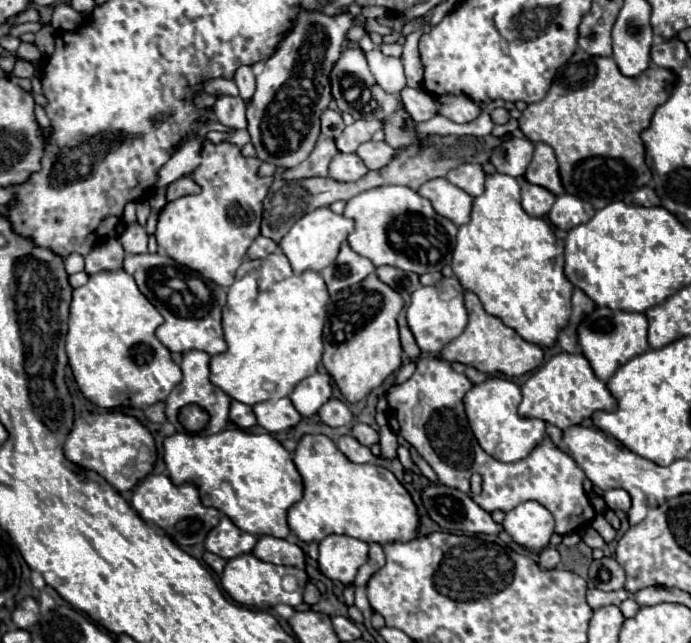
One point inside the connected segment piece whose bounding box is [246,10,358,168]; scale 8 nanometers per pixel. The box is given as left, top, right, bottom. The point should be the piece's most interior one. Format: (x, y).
(293, 90)

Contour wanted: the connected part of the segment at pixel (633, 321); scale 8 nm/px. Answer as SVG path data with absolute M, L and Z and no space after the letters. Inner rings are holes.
M594 308L594 312L588 314L578 324L578 346L584 358L590 362L596 378L606 382L616 372L616 366L620 366L620 362L628 362L628 358L634 358L636 354L644 354L644 350L650 348L646 332L648 332L648 320L644 314Z

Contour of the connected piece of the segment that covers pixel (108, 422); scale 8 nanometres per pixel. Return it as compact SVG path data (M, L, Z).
M120 412L90 414L76 426L76 438L68 438L64 444L64 454L70 462L84 470L94 470L118 492L132 490L142 482L156 462L156 446L152 434L132 416Z

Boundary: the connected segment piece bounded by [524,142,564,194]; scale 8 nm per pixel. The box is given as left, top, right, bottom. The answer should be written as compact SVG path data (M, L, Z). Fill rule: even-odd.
M538 142L534 146L534 156L532 162L528 164L524 178L530 184L538 184L544 186L546 190L550 190L552 194L562 194L562 186L560 186L560 174L558 174L558 166L556 166L556 156L552 154L552 148L544 142Z

